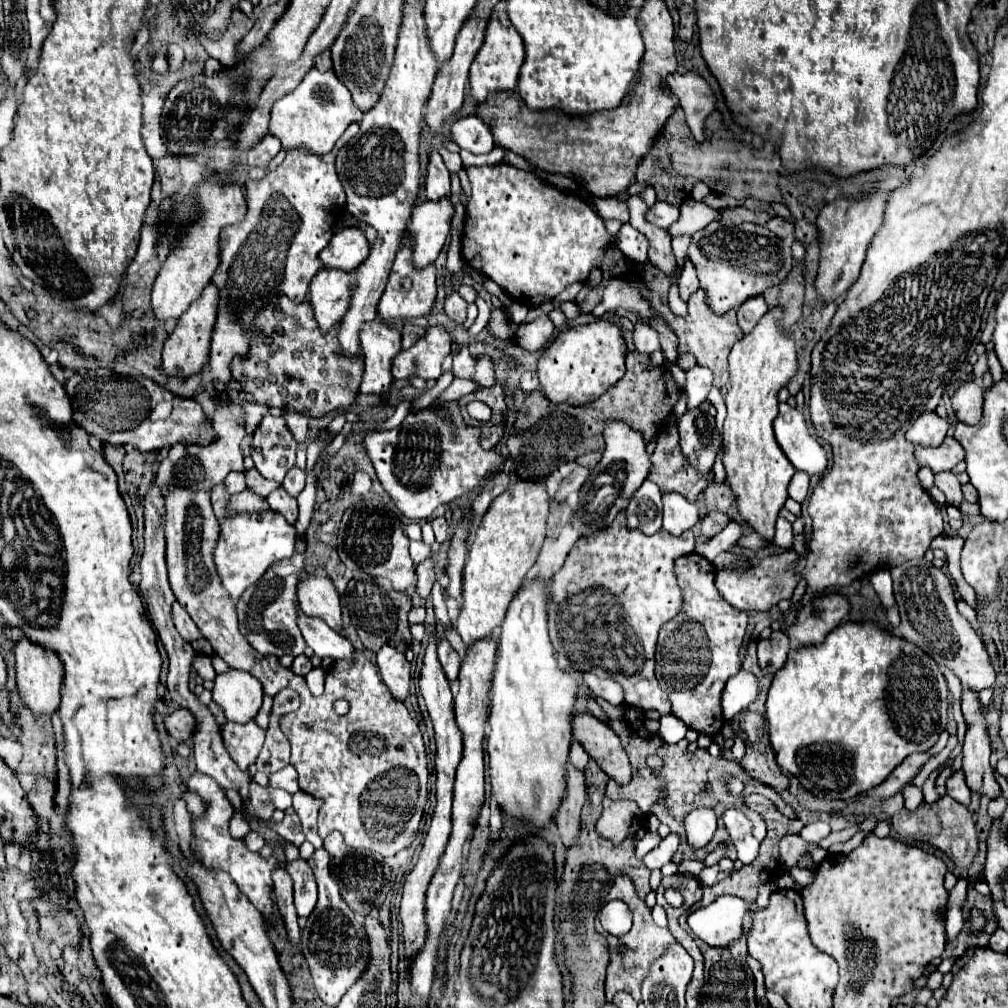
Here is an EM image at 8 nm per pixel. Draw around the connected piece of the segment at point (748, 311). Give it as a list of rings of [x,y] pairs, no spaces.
[[[762,296],[746,300],[740,308],[738,308],[738,326],[742,328],[744,334],[750,334],[752,328],[756,326],[756,322],[768,312],[768,306],[764,302]]]

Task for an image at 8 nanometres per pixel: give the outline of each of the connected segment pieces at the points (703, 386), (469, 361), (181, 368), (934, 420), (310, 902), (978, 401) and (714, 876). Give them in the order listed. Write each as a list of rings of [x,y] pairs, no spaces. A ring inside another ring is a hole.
[[[694,366],[684,370],[686,374],[686,386],[684,392],[688,394],[688,408],[696,408],[700,402],[706,400],[710,388],[712,388],[712,374],[710,370],[702,366]]]
[[[464,346],[458,354],[454,354],[454,368],[452,374],[454,378],[469,379],[485,387],[491,387],[495,384],[495,366],[491,359],[491,381],[484,381],[487,375],[486,366],[482,362],[476,362],[476,358],[468,352]],[[480,370],[480,372],[478,372]]]
[[[210,282],[200,298],[196,302],[190,304],[190,308],[178,318],[178,324],[174,328],[174,332],[166,338],[164,342],[164,352],[162,352],[162,368],[170,378],[178,378],[178,380],[186,380],[194,374],[200,372],[202,364],[208,360],[210,354],[210,342],[212,342],[212,330],[214,330],[214,322],[216,322],[216,312],[218,312],[218,288]]]
[[[926,412],[918,416],[906,432],[906,440],[916,446],[940,446],[948,432],[948,420],[936,416],[936,412]]]
[[[298,858],[284,864],[286,872],[290,874],[292,882],[294,882],[294,906],[298,910],[298,916],[306,918],[314,906],[316,906],[316,882],[314,882],[314,874],[308,866],[306,860]]]
[[[964,382],[952,394],[952,408],[956,418],[970,426],[976,426],[980,422],[982,402],[984,402],[984,390],[978,382]]]
[[[717,864],[711,867],[706,867],[702,870],[699,879],[703,885],[713,886],[718,882],[718,872],[719,867]]]

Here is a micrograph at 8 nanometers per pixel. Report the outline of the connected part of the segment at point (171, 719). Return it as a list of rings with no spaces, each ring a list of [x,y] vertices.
[[[178,708],[170,716],[164,718],[164,726],[166,726],[168,734],[174,740],[188,742],[190,740],[190,734],[194,732],[194,716],[192,714],[186,714],[186,710]]]

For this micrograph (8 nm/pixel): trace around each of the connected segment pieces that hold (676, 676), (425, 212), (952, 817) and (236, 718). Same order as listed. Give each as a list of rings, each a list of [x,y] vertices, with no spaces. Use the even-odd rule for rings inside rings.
[[[692,552],[674,562],[674,574],[682,590],[682,610],[666,622],[658,634],[656,678],[672,702],[672,714],[688,728],[714,736],[724,724],[720,696],[730,676],[738,674],[740,646],[746,634],[748,614],[732,608],[714,586],[714,564]]]
[[[448,196],[414,206],[408,234],[414,238],[412,258],[418,268],[424,268],[438,258],[446,236],[450,234],[452,216],[454,202]]]
[[[950,796],[940,798],[936,804],[920,804],[916,810],[902,808],[898,814],[892,816],[892,828],[908,842],[930,842],[932,846],[940,848],[958,868],[970,868],[972,860],[978,852],[978,836],[976,826],[970,810],[960,802],[952,800]]]
[[[231,669],[214,678],[212,700],[224,710],[226,720],[246,724],[256,718],[262,706],[264,691],[250,673]]]

